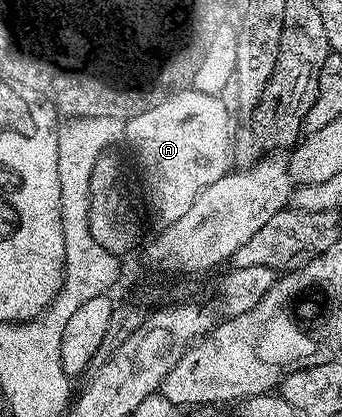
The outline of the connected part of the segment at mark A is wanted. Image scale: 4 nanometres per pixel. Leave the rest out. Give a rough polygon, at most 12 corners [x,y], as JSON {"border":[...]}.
{"border":[[186,90],[125,121],[162,225],[230,171],[221,96]]}

